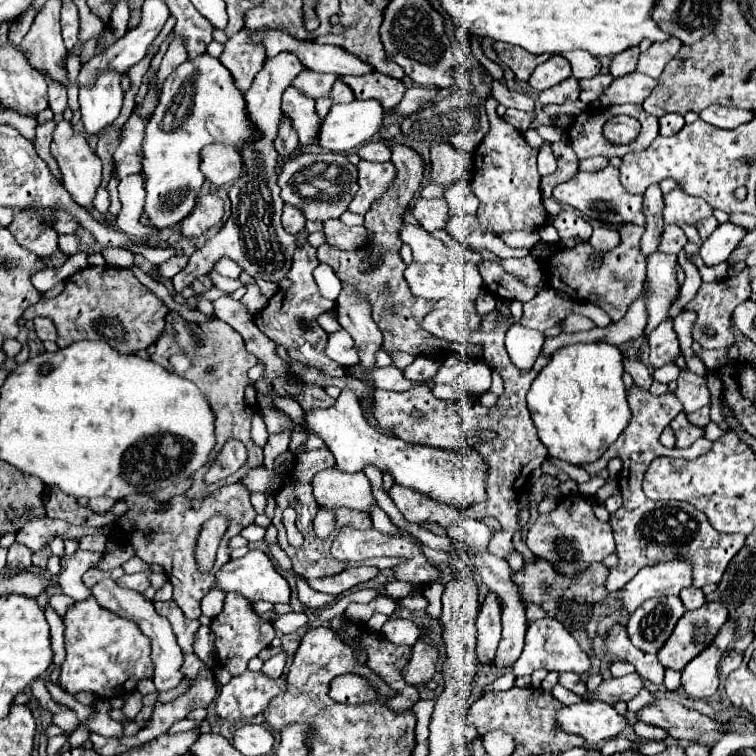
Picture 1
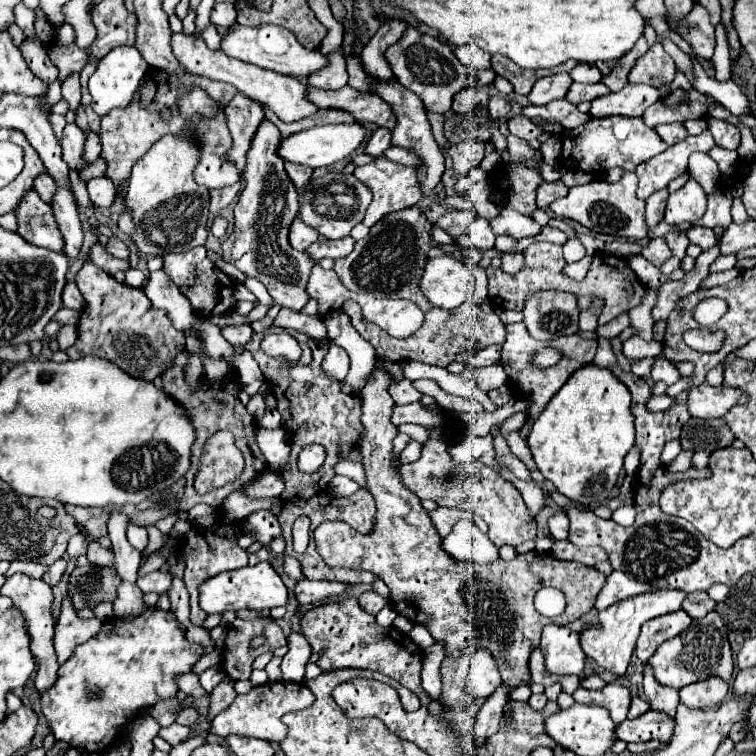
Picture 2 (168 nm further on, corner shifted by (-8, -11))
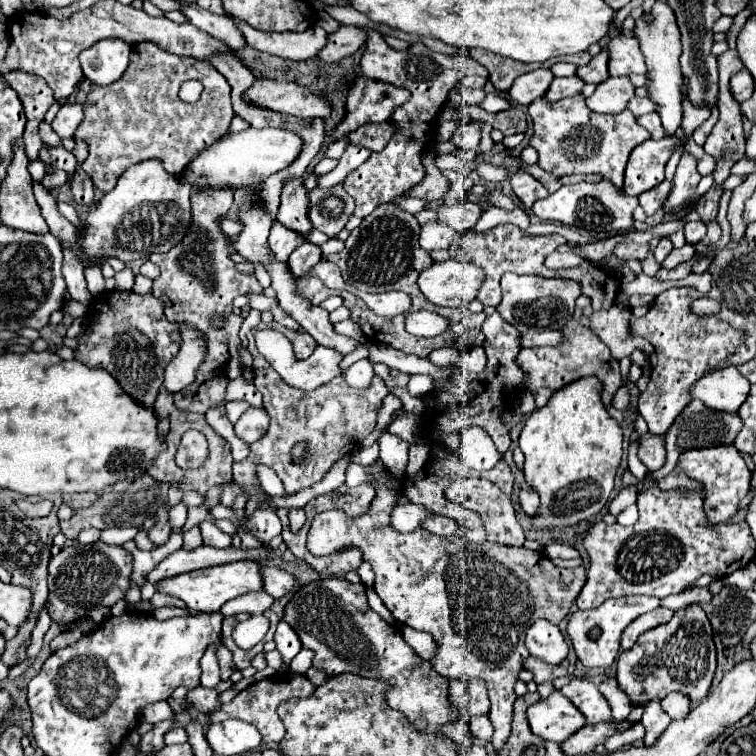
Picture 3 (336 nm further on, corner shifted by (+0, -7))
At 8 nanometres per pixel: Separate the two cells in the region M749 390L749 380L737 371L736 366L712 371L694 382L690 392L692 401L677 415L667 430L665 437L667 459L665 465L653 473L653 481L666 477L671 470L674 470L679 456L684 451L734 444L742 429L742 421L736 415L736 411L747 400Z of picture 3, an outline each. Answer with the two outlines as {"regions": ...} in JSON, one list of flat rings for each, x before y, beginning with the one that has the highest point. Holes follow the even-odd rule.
{"regions":[[[736,366,722,368,706,374,694,382,690,396,708,409,736,413,749,396,750,384]],[[692,400,688,405,677,415,669,430,667,430,666,442,666,457,665,465,653,473,653,481,666,477,671,470,676,468,679,456,684,451,692,449,702,449,706,447,717,447,721,445,732,445,742,429,741,418,738,418,736,413,726,413,726,411,717,411,708,409,699,400]]]}

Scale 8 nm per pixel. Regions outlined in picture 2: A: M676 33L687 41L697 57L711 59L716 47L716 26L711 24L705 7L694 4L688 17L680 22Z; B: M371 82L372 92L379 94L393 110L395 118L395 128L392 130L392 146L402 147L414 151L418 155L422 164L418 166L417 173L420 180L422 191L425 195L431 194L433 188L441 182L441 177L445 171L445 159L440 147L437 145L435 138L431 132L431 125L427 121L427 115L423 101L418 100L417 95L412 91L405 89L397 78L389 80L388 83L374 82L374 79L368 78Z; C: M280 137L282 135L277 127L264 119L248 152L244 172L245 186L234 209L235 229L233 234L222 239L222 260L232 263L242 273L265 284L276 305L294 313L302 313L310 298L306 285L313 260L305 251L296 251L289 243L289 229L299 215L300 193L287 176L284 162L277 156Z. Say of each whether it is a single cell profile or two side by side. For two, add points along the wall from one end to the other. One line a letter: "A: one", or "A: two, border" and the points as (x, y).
A: one
B: one
C: one

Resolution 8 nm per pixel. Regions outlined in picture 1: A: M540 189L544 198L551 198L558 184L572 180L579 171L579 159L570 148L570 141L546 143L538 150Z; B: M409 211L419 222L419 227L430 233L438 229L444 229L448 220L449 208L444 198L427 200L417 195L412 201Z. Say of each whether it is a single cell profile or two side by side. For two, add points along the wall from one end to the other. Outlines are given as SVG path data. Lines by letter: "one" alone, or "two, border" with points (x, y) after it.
A: two, border (550, 144), (555, 158), (555, 169), (552, 173), (541, 178)
B: one

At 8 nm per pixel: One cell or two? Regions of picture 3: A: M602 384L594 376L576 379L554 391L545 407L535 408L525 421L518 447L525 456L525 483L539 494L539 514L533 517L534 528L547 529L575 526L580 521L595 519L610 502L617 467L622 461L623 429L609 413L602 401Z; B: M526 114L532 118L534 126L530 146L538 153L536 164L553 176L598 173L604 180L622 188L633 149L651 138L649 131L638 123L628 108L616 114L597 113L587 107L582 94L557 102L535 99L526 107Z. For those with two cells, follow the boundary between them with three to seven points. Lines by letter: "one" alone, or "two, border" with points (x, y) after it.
A: one
B: one

